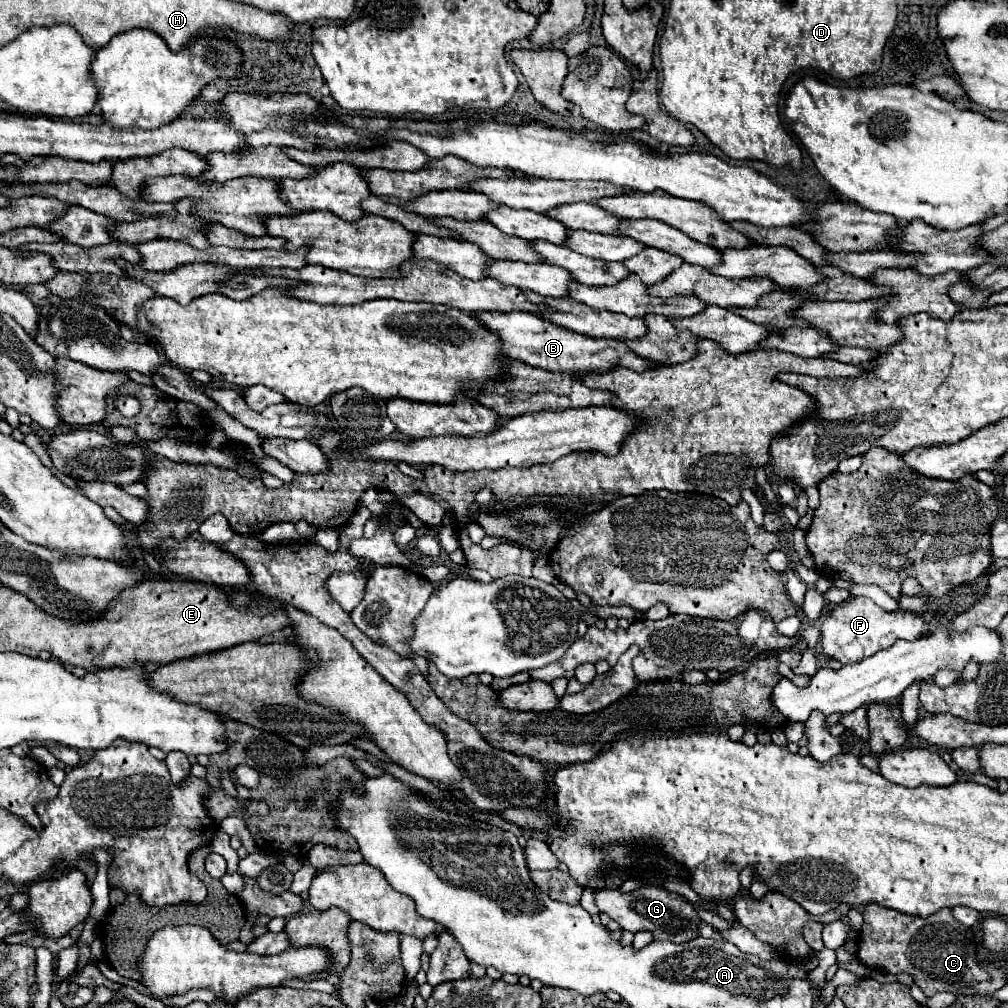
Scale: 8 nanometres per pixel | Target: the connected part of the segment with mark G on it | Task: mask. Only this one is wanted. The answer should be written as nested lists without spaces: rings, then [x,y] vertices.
[[[642,885],[634,893],[620,893],[618,889],[600,889],[596,893],[596,905],[600,911],[608,913],[622,929],[630,933],[648,931],[658,941],[686,943],[692,939],[692,933],[698,933],[700,915],[682,895],[664,889],[662,885]]]

